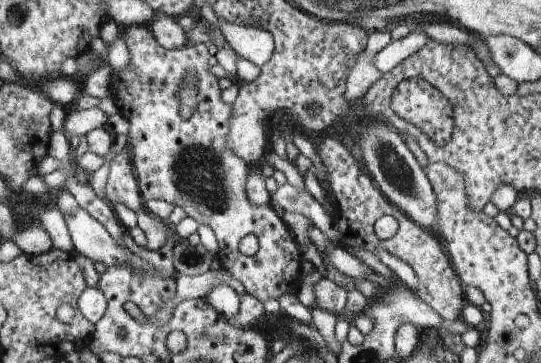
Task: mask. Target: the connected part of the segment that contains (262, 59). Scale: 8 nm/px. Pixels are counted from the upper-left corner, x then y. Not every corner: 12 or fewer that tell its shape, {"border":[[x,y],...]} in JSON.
{"border":[[218,19],[227,43],[260,69],[275,40],[262,27]]}

